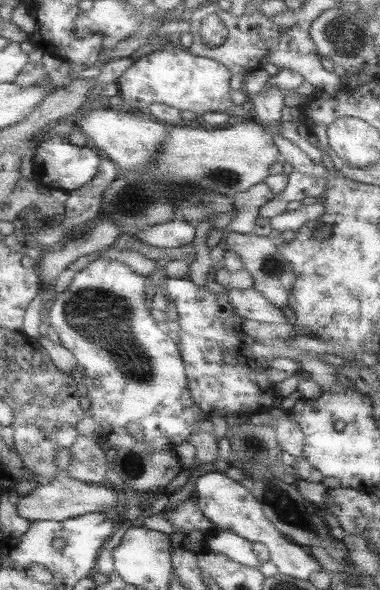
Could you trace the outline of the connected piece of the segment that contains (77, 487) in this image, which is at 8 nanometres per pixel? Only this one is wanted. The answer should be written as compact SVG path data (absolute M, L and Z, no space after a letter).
M61 471L53 483L49 485L39 485L31 495L19 499L17 505L17 513L33 523L41 523L41 521L69 521L87 513L103 513L105 509L117 507L119 501L119 493L111 491L111 487L97 487L97 485L89 485L83 483L79 479L75 479L69 471Z

